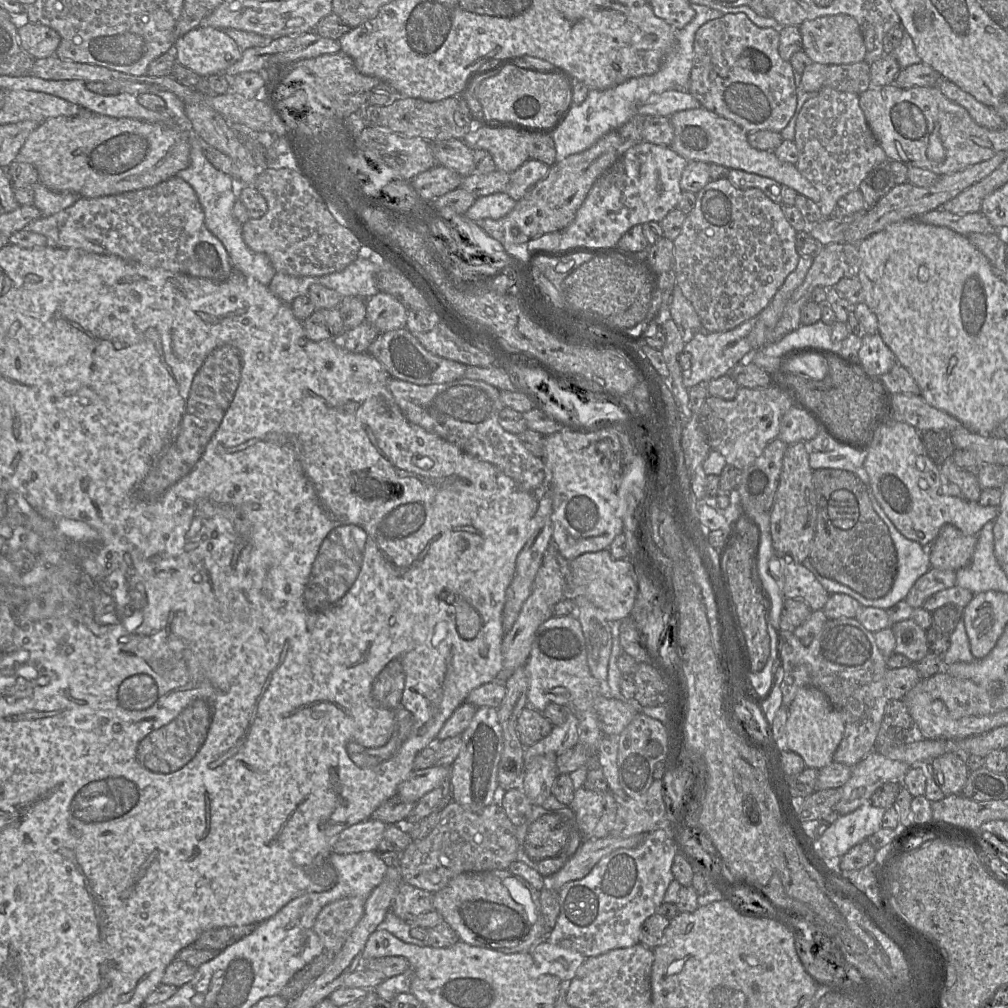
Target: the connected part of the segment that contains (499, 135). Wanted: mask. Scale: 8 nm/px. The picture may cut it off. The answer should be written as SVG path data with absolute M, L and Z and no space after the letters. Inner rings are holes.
M475 126L462 140L473 151L482 149L489 152L494 160L496 169L502 172L512 173L530 159L528 134L520 133L514 129L493 129Z

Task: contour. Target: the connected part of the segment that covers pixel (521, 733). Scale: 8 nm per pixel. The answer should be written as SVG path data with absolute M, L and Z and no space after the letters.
M529 705L522 710L516 724L518 738L525 748L545 738L552 728L553 724L542 712Z

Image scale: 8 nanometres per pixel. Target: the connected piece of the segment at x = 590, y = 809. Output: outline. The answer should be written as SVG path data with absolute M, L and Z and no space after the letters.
M580 787L574 791L574 799L569 805L575 815L575 824L584 839L603 838L611 831L617 814L618 800L610 791L592 791Z

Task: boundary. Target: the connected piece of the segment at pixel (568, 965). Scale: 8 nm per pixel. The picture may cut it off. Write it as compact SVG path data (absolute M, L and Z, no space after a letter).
M540 940L530 951L534 964L530 976L536 978L543 974L557 976L562 982L572 980L586 957L581 953Z

